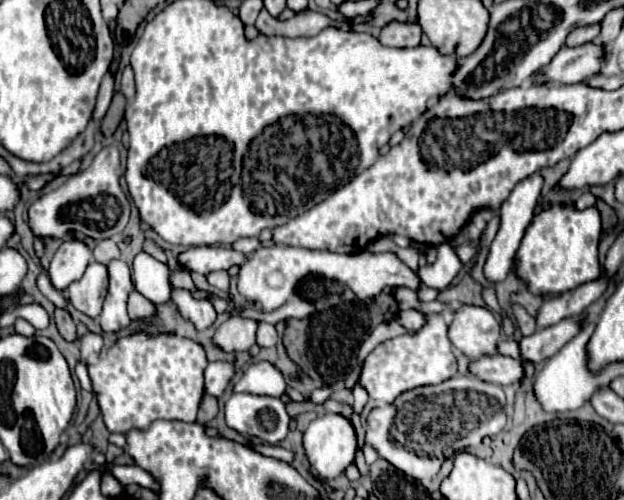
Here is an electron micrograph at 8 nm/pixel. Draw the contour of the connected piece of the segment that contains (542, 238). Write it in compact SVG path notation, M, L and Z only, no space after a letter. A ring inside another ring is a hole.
M551 204L533 216L513 260L513 272L527 288L543 294L563 294L601 274L597 246L601 236L601 216L597 208L577 210L575 204Z

